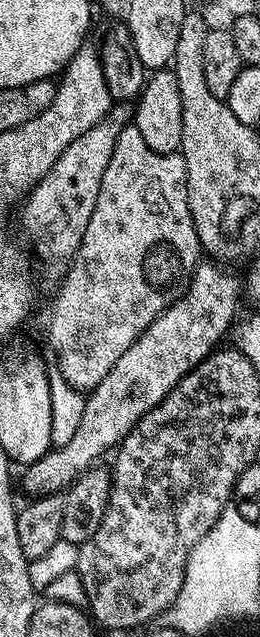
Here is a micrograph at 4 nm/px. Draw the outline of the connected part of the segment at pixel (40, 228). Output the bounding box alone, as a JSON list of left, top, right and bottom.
[19,105,133,284]

